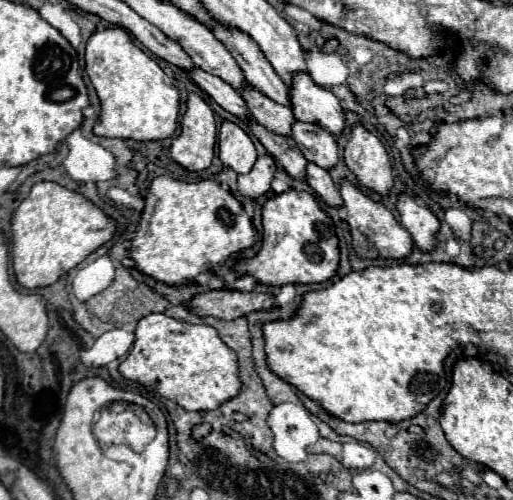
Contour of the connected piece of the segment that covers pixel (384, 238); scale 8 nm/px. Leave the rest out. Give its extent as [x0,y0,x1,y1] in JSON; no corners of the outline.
[341,180,413,258]

